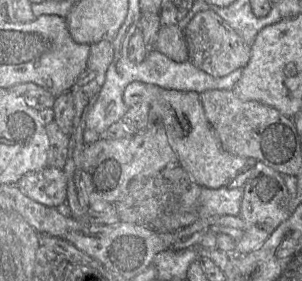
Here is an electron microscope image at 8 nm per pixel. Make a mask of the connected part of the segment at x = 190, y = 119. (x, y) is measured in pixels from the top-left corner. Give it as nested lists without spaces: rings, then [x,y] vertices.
[[[131,82],[124,90],[123,101],[129,108],[140,102],[148,102],[159,112],[169,143],[178,157],[178,164],[191,179],[201,187],[220,188],[227,186],[237,172],[246,165],[246,158],[227,152],[205,116],[197,92],[183,92],[142,83]]]

